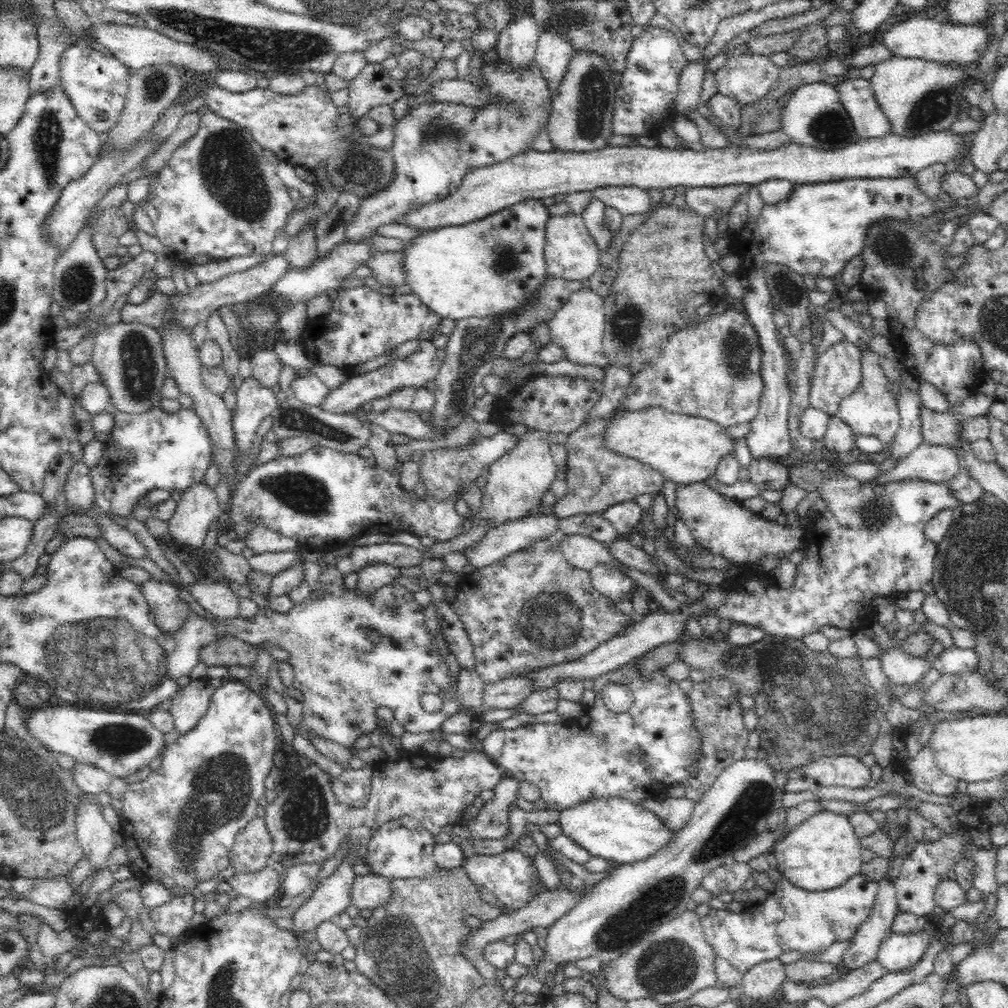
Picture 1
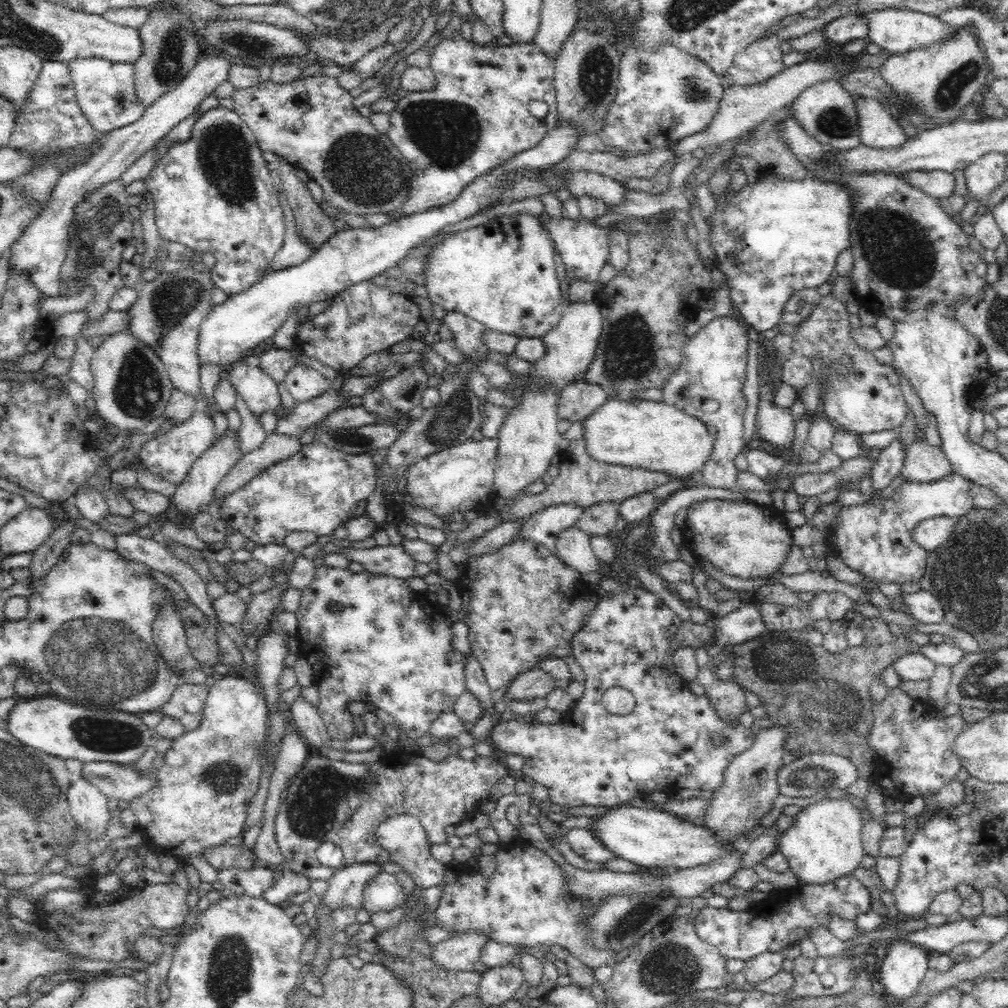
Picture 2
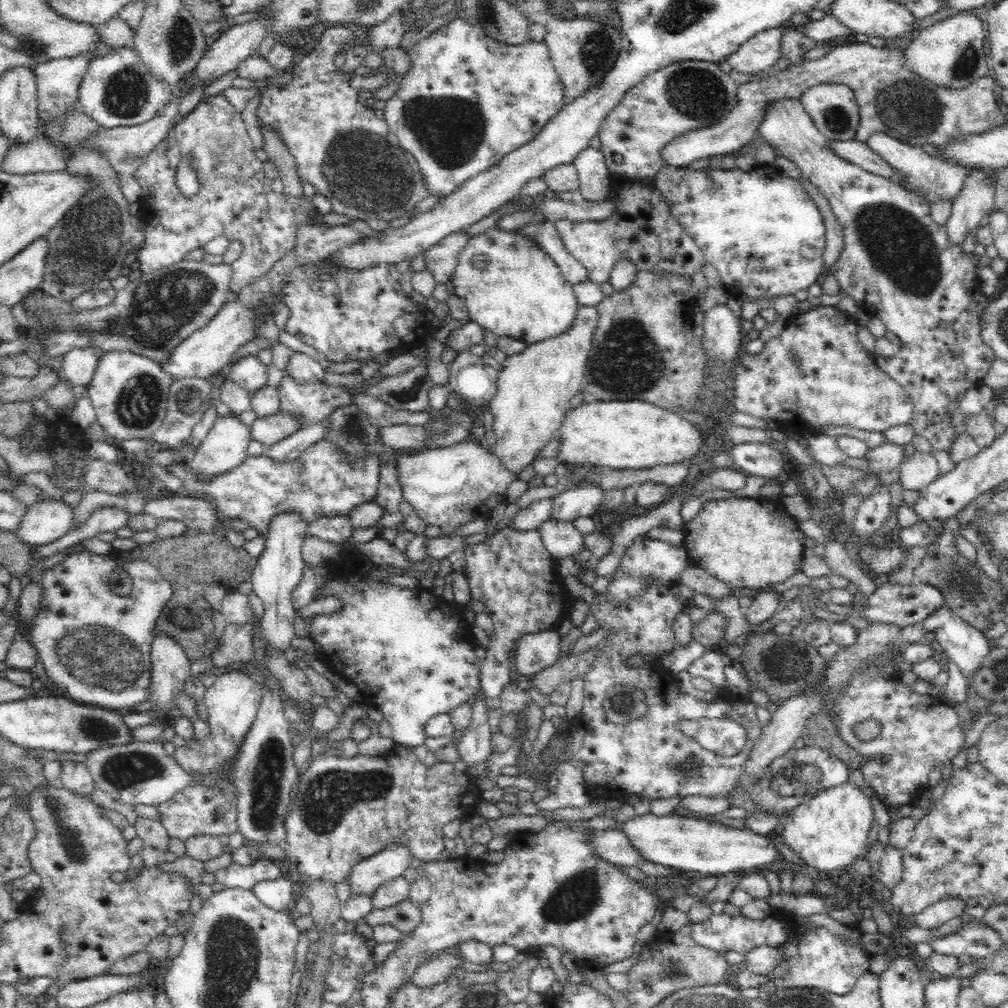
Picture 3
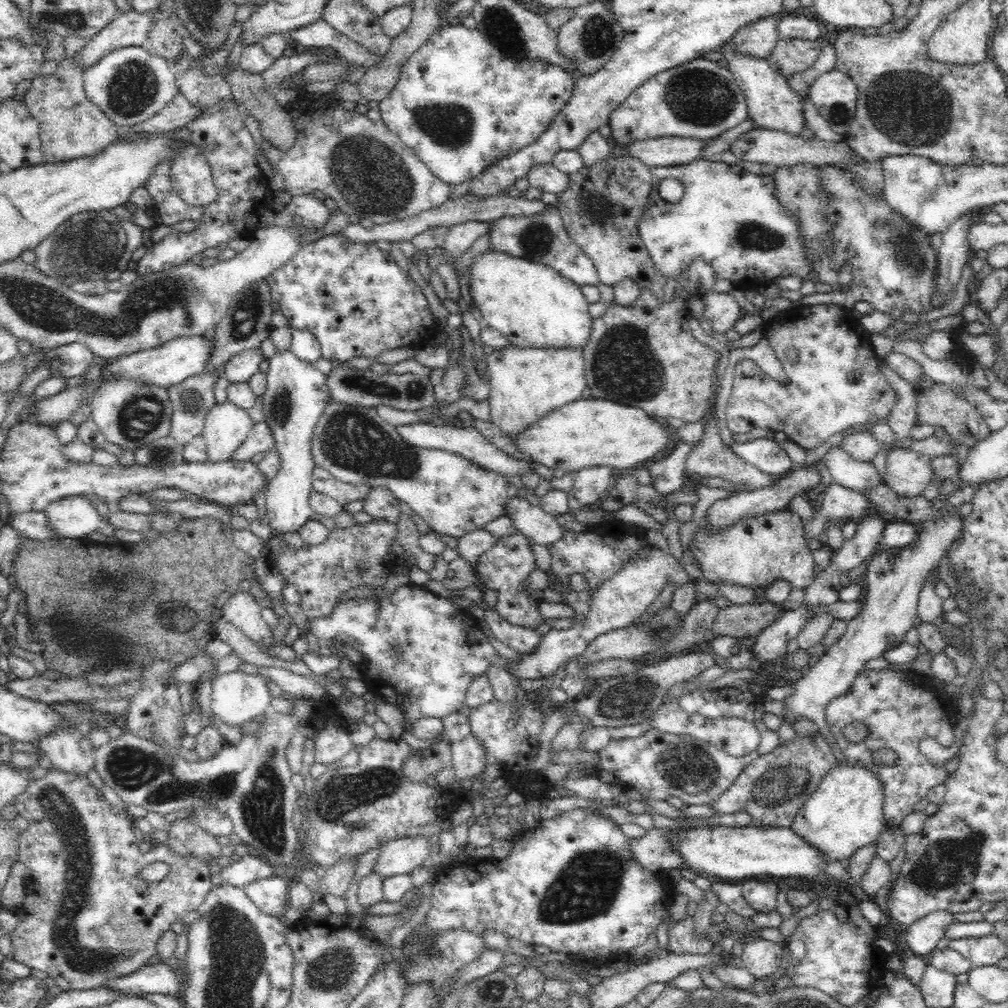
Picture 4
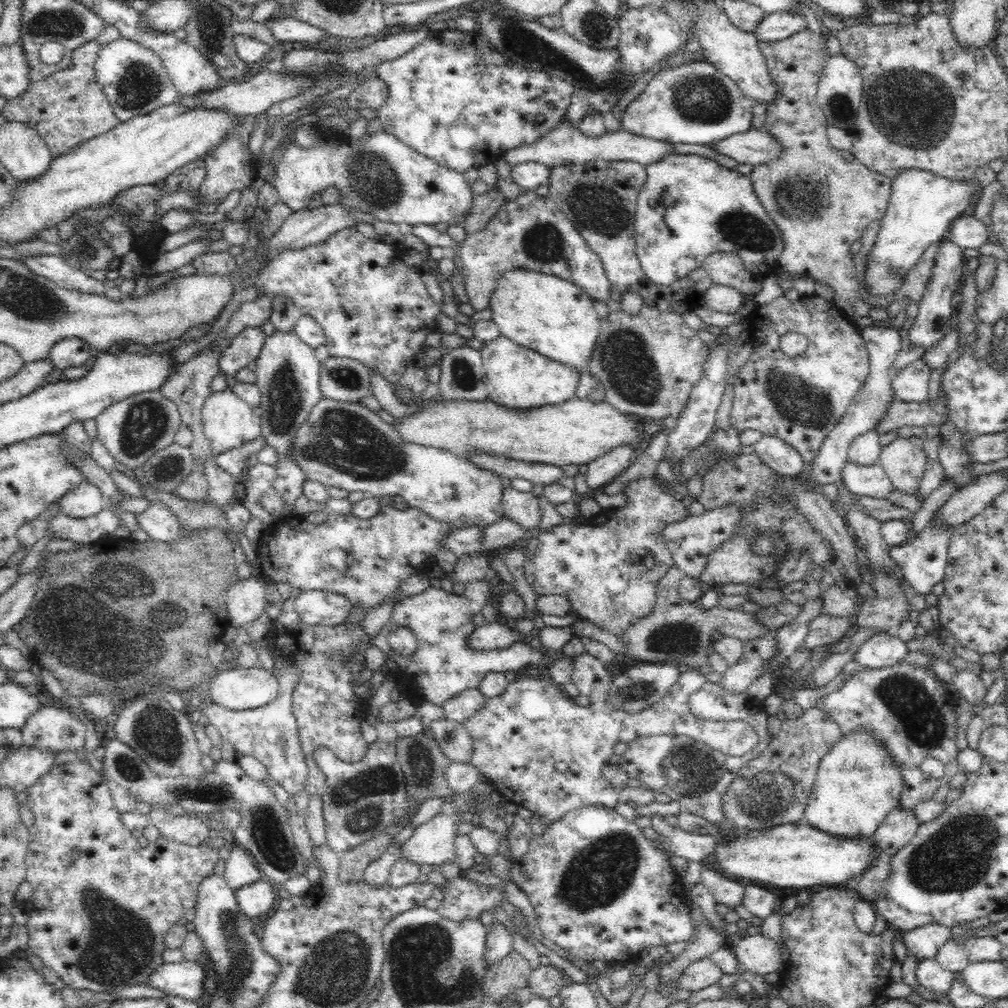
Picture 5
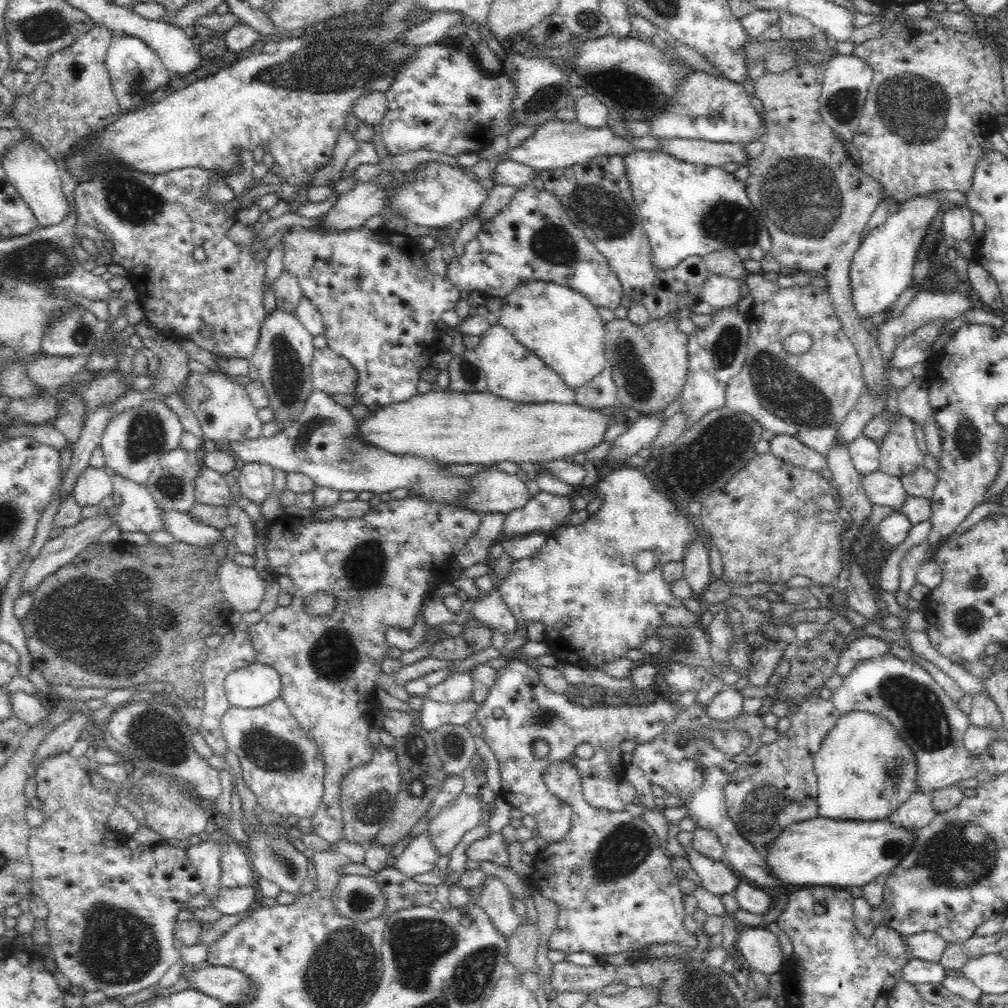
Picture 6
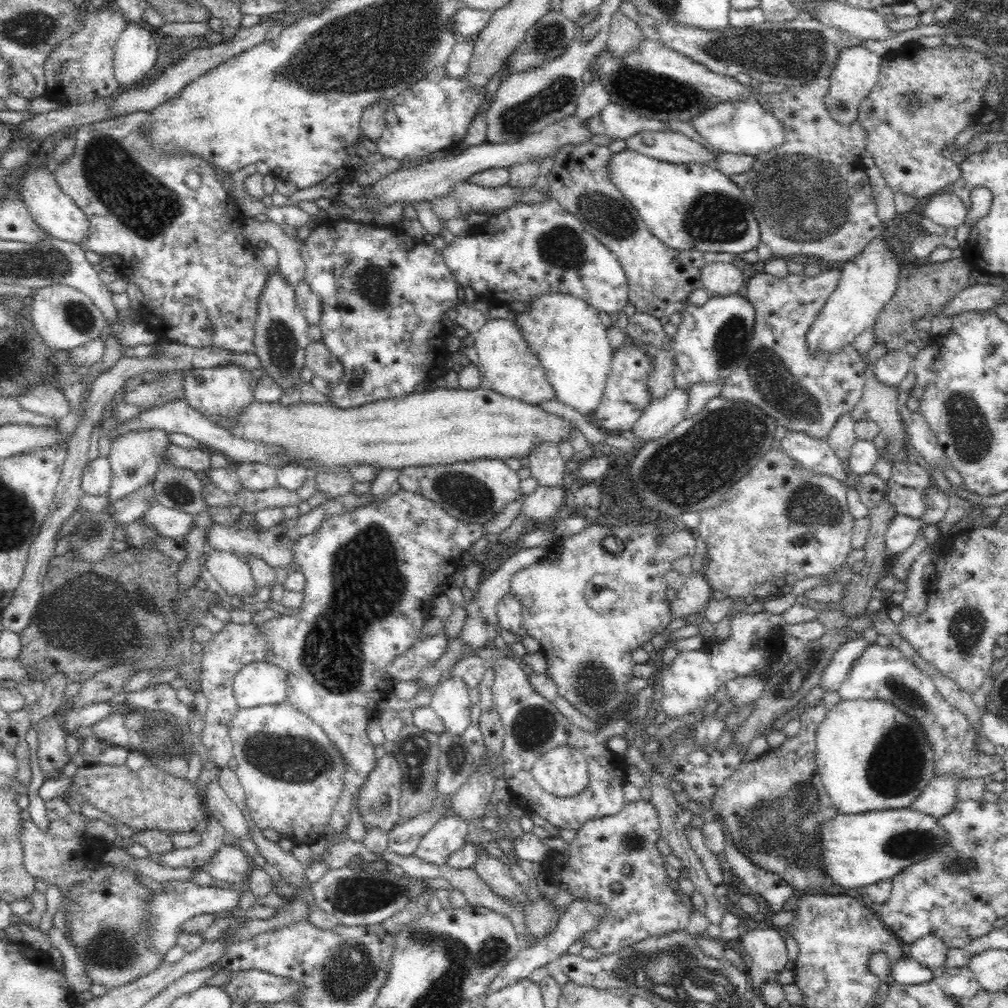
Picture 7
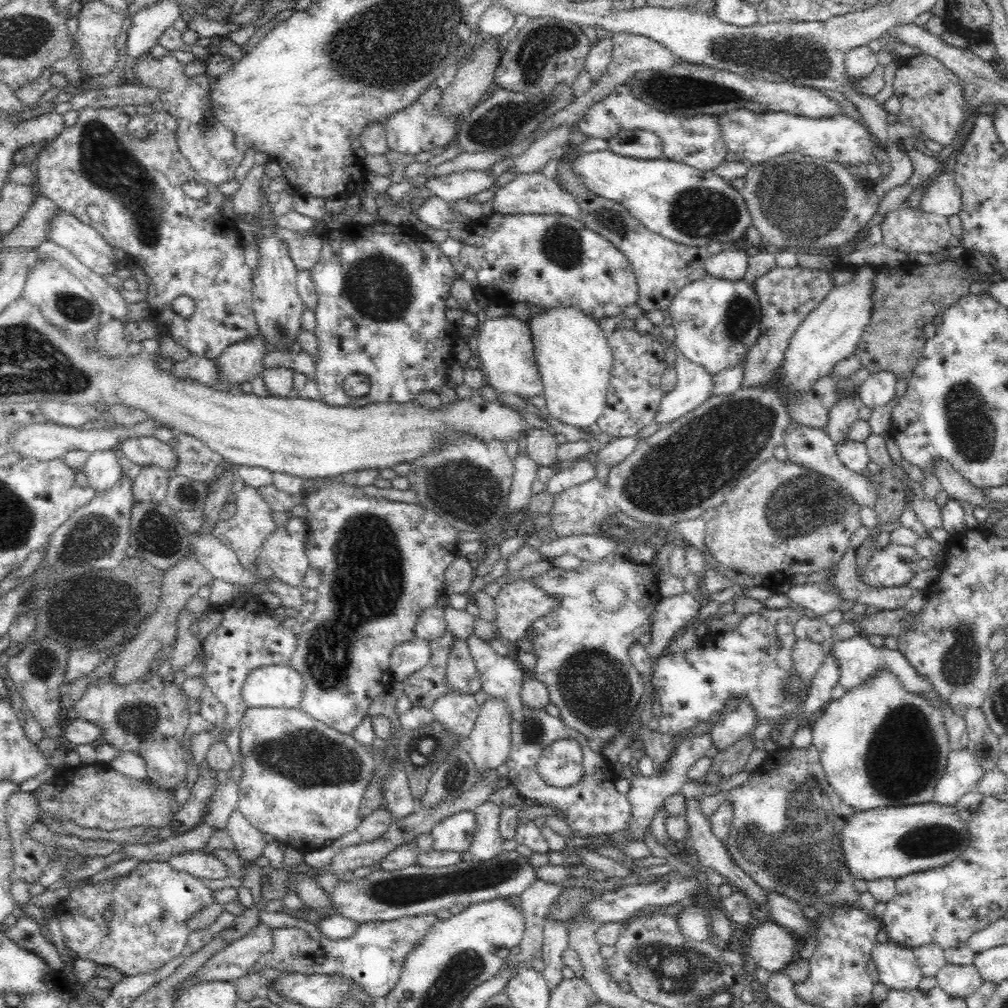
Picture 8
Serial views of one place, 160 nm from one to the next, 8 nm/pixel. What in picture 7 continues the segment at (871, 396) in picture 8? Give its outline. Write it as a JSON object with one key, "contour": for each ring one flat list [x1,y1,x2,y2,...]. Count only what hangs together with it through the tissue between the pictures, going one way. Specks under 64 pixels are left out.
{"contour":[[905,350,890,352,882,356,872,367,872,373,876,381,898,387,900,381,913,369,914,361,908,356]]}

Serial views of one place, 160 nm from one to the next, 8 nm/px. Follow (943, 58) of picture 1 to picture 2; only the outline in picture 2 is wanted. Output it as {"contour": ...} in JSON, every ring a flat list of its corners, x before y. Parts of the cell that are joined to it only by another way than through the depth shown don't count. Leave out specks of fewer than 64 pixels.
{"contour":[[886,8,857,13,856,16,866,21,866,25,868,25,866,36,870,38,870,42,878,44,881,49,888,50,892,55,904,54,908,50,914,50,914,48,920,48,920,46,928,46,934,40,944,40,954,30,953,26,932,15,907,9]]}

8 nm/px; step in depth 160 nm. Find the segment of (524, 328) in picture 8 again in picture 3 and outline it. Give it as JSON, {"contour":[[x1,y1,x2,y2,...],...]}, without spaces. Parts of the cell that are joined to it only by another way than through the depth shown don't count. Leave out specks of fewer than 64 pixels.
{"contour":[[580,307,572,326,562,336,530,344,521,354,508,355,504,361,500,361,496,392,489,401,489,410,493,414,493,429,497,436,497,443,493,446,494,454,510,472,520,473,526,466,532,465,536,460,534,456,553,438,554,430,560,426,564,414,569,410,570,399,581,390,598,318,597,307]]}

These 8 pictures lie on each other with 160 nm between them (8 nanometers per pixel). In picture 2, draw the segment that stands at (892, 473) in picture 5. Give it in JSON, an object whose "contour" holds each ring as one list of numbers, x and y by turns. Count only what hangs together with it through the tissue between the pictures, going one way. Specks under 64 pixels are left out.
{"contour":[[915,441,905,454,901,468,902,478,908,482,934,482,953,472,944,451,940,447,930,446,928,441]]}

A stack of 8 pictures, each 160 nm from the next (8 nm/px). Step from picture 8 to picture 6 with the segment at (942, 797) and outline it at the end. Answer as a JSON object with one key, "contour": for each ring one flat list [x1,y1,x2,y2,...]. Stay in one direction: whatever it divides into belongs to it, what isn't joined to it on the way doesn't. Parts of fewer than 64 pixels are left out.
{"contour":[[918,789,904,804,892,812,889,818,898,827,918,831,928,826,938,813,940,813,939,810,936,810,932,804,931,792]]}

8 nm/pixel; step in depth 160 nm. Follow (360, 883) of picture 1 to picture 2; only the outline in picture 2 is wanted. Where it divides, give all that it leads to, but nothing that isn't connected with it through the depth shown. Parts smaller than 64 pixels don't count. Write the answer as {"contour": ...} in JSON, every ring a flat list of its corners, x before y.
{"contour":[[386,871,372,877,363,890,363,907,372,913,394,910,404,900,404,888,397,876]]}

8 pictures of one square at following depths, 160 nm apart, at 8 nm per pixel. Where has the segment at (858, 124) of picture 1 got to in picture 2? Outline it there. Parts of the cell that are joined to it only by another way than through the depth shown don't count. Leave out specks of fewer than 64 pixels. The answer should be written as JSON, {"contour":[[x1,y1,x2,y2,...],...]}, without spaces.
{"contour":[[854,97,861,143,870,148,900,149,908,140,898,121,874,98]]}

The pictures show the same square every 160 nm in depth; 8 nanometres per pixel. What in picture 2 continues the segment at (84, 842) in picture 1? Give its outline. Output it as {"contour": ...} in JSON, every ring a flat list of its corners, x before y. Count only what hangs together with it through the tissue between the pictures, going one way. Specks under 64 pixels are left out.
{"contour":[[80,775,72,777,66,798,73,820,88,831,90,841,95,842,107,832,111,802,93,784]]}

